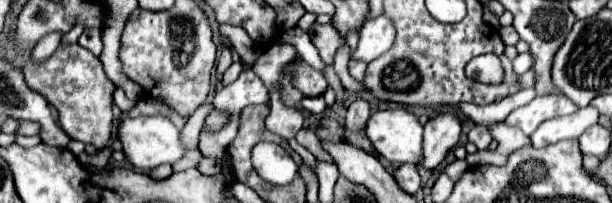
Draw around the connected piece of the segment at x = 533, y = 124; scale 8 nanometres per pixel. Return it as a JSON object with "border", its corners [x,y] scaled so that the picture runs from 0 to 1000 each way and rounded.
{"border":[[[904,463],[904,473],[891,473],[891,483],[874,483],[868,493],[861,522],[851,522],[845,542],[838,542],[825,611],[828,621],[842,621],[851,631],[861,670],[871,660],[871,640],[897,591],[897,581],[910,581],[910,571],[930,571],[943,542],[946,522],[936,512],[926,473],[920,463]]]}

